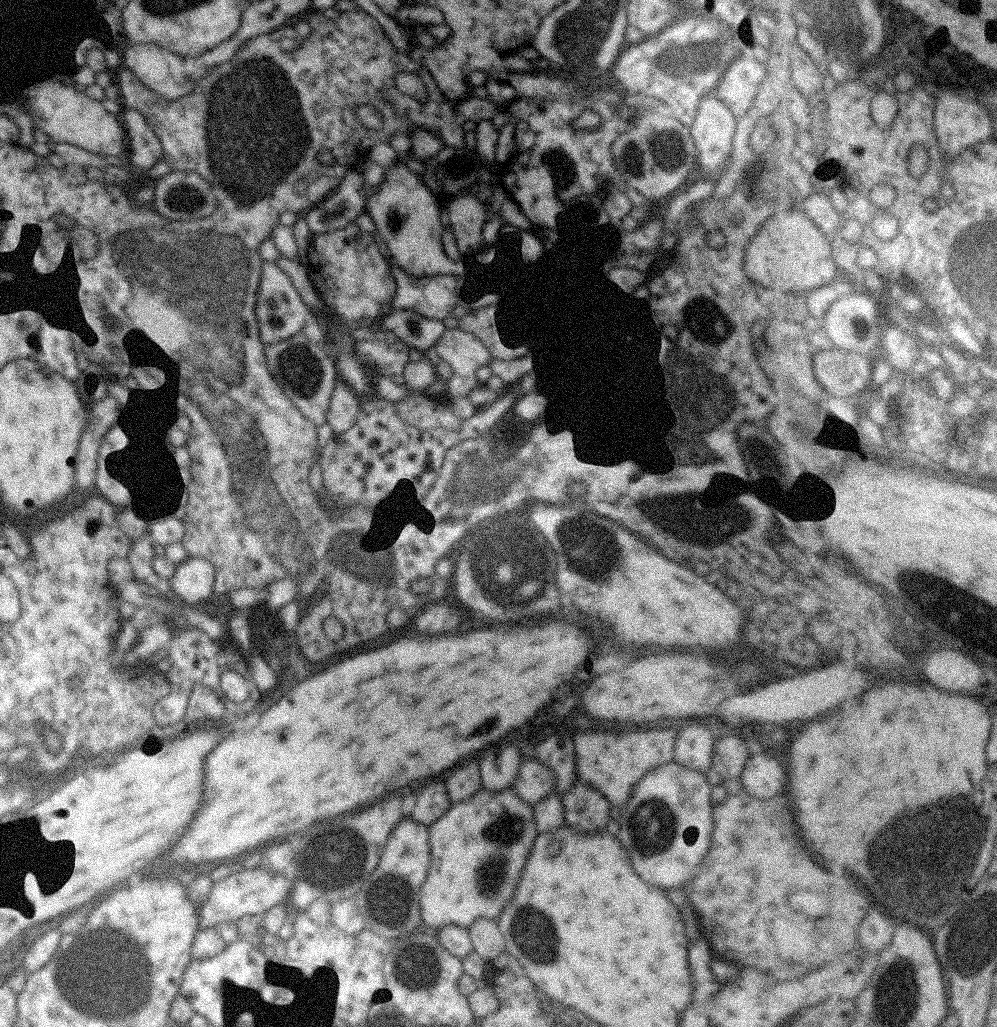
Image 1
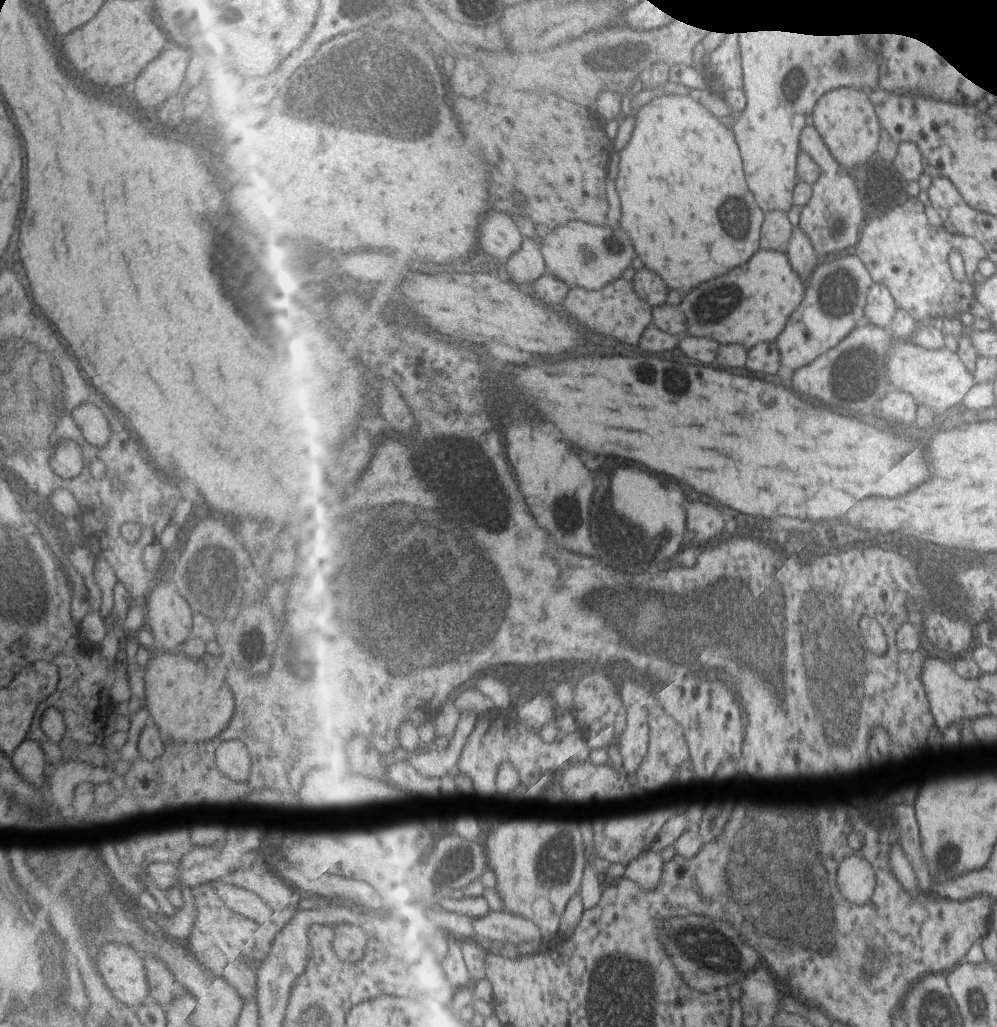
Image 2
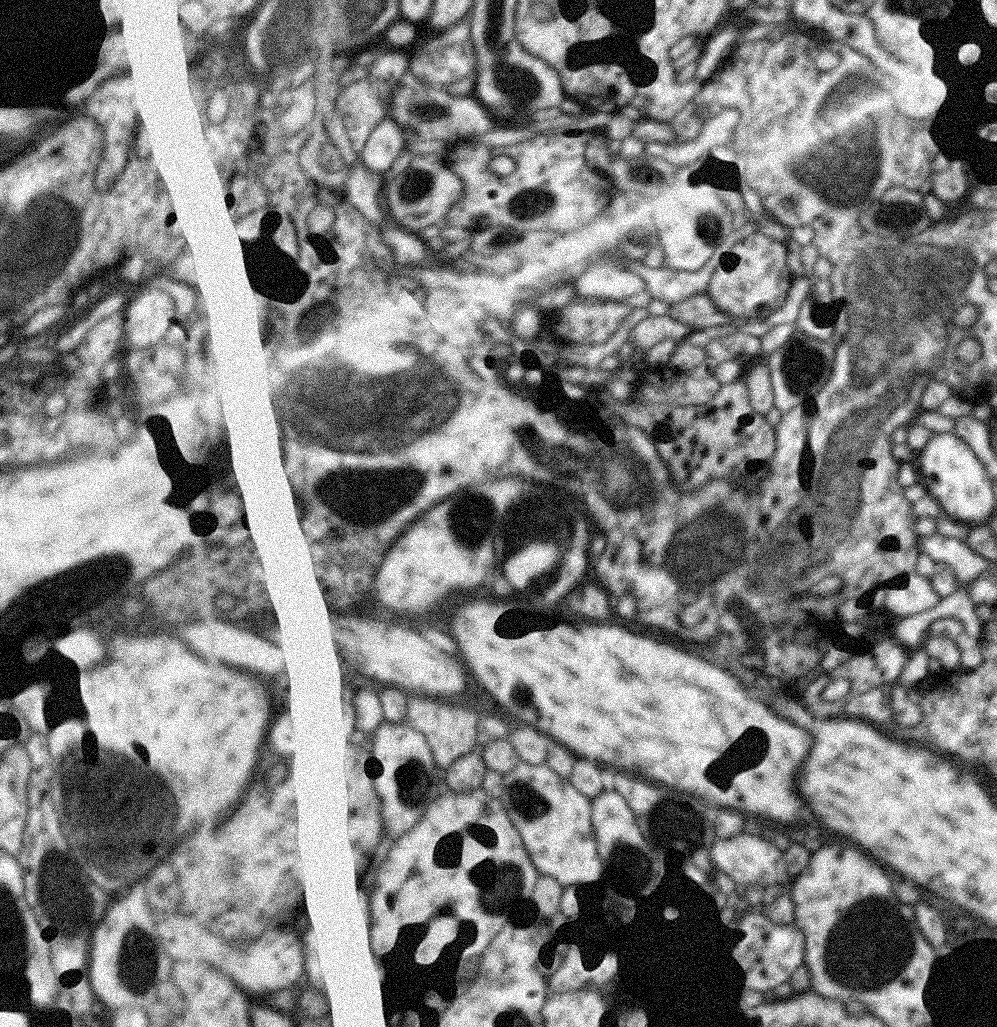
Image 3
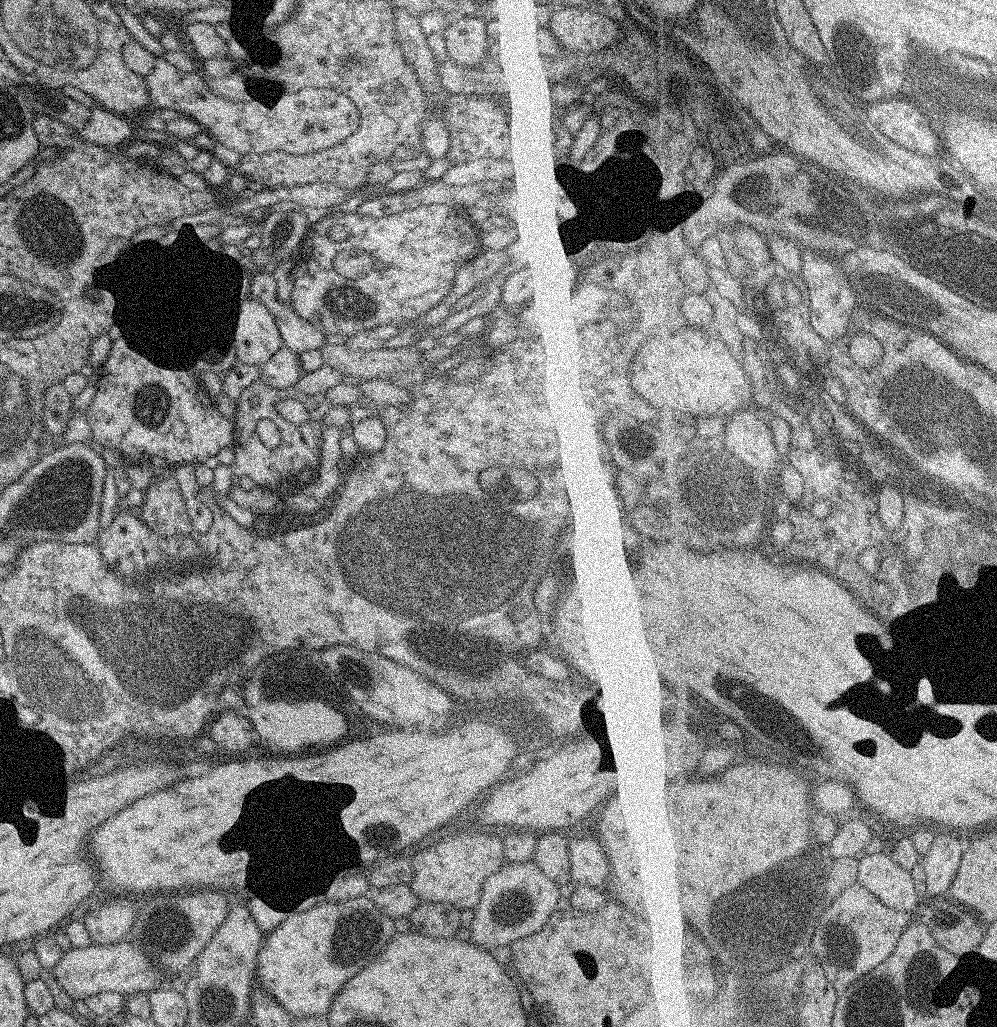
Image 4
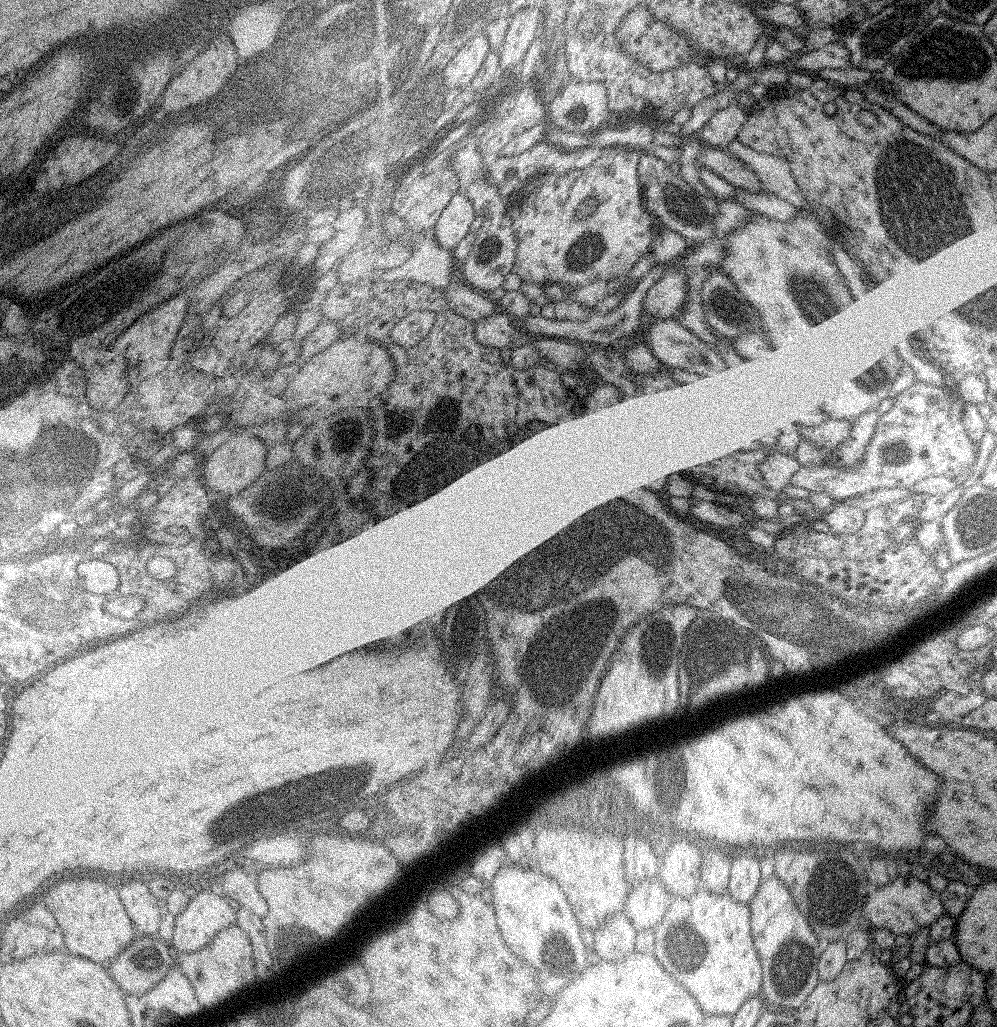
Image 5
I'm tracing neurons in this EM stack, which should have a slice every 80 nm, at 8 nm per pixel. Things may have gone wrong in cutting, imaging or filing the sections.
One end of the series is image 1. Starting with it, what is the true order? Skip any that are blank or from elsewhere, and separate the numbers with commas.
1, 3, 5, 2, 4

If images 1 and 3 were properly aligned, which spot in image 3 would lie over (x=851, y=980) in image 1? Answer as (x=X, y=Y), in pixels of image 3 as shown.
(x=182, y=950)

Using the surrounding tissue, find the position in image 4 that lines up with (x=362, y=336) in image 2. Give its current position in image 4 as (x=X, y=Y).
(x=680, y=706)

